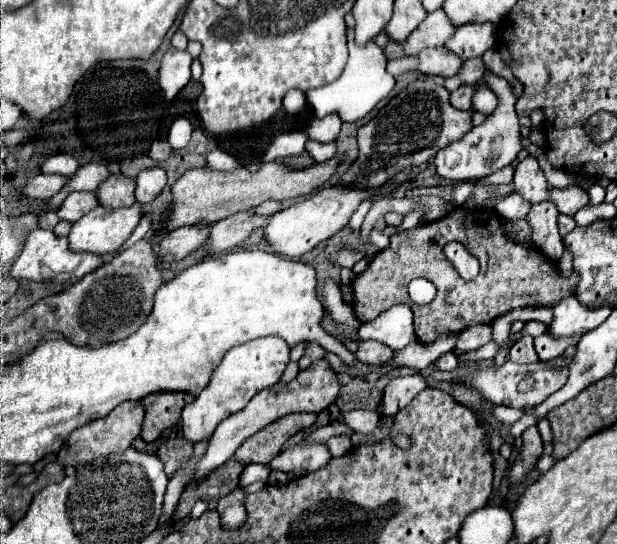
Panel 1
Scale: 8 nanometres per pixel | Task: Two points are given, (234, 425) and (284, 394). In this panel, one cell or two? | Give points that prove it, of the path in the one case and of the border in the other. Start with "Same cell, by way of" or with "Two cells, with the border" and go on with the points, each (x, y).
Same cell, by way of (281, 399)

